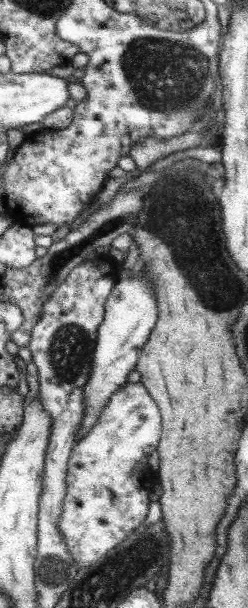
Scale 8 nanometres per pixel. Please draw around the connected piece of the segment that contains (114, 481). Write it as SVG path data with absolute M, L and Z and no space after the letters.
M141 381L125 383L111 396L96 426L75 443L58 527L79 568L99 562L143 524L149 512L149 488L155 478L147 458L161 440L159 410Z

